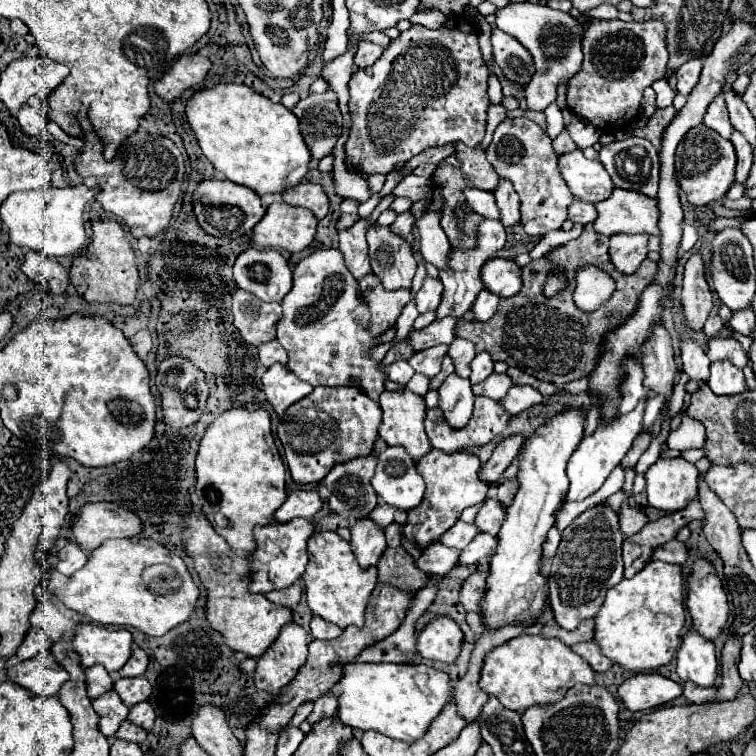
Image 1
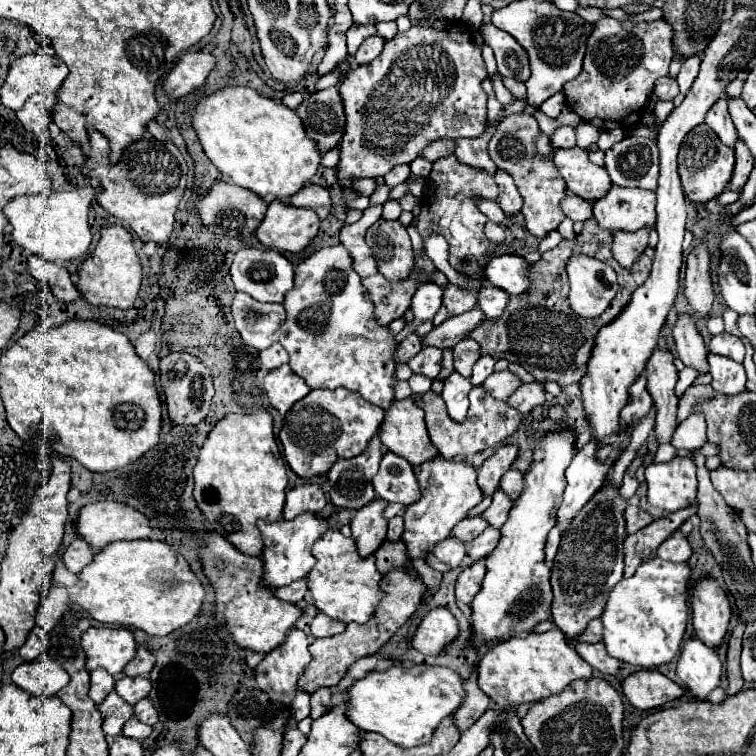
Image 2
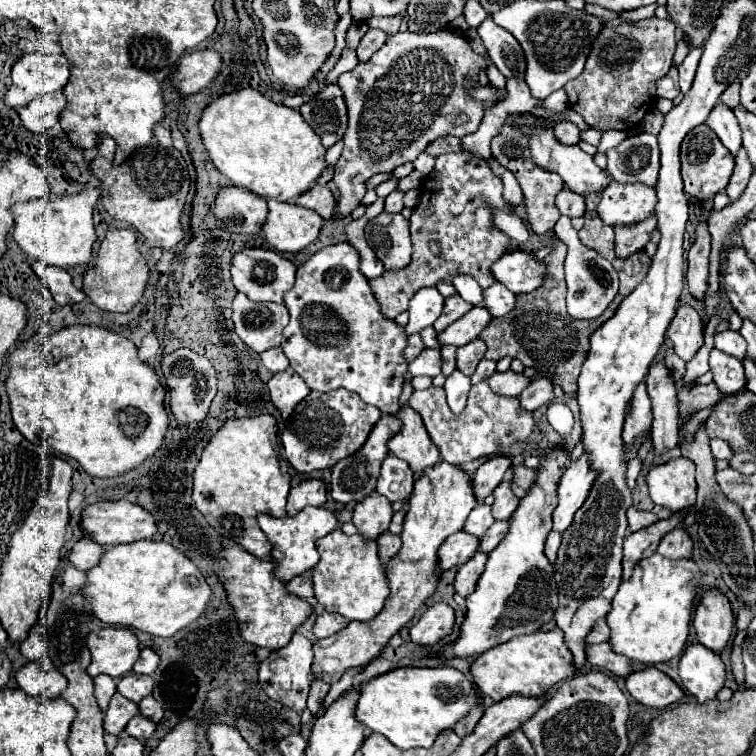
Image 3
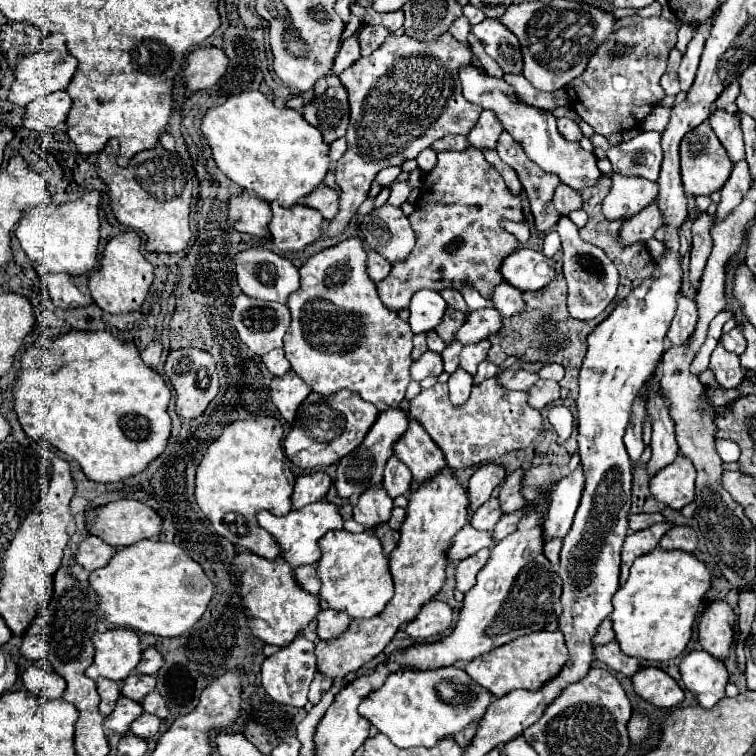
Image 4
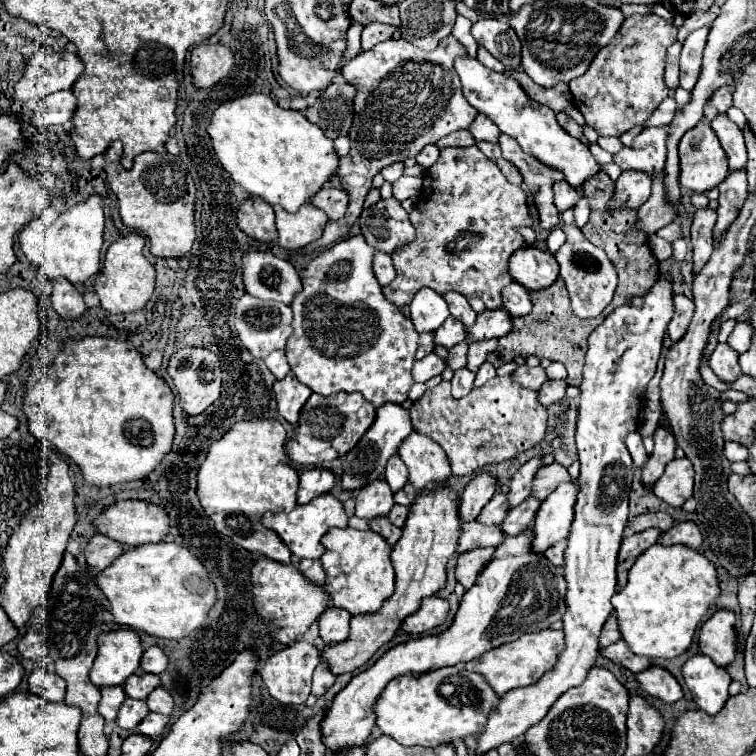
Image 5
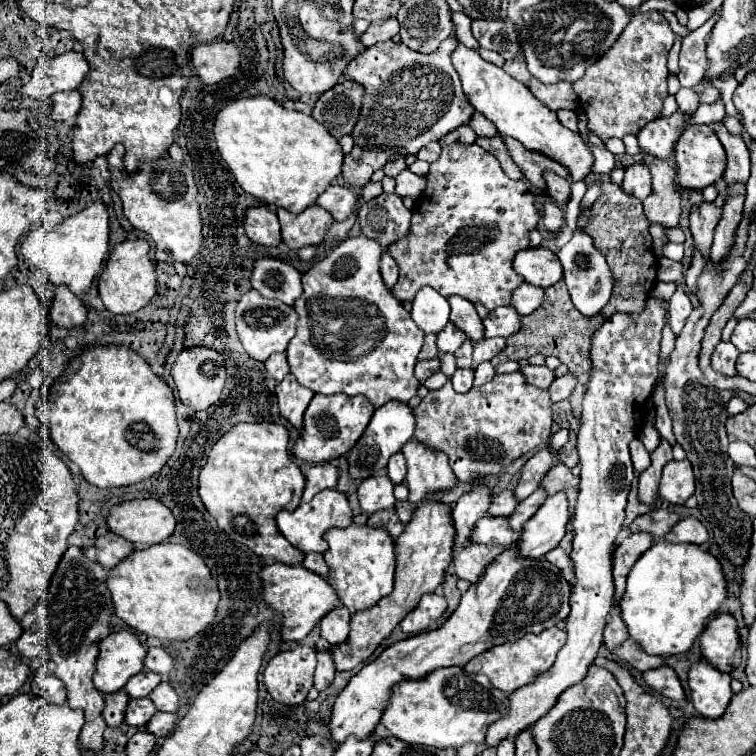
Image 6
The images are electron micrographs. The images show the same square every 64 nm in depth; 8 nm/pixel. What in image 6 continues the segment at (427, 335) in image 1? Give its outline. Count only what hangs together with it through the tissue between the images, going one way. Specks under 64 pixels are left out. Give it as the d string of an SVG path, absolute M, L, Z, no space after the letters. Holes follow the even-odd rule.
M500 306L482 320L484 338L508 338L520 330L520 314L510 306Z

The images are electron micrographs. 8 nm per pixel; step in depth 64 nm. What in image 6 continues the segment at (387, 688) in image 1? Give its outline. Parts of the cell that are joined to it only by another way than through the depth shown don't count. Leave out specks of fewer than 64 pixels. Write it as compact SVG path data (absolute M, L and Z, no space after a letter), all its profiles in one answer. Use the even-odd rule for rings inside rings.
M438 668L420 680L394 684L380 722L392 736L406 744L434 748L460 748L466 742L484 744L488 726L504 716L508 696L496 690L484 674L470 674L464 668Z

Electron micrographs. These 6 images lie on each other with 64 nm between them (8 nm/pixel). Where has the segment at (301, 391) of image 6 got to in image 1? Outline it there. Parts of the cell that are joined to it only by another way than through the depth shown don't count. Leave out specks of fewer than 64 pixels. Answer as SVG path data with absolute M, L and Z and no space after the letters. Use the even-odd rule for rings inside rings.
M272 364L262 376L262 386L268 402L276 410L278 416L286 412L288 406L306 398L312 392L312 386L300 380L294 372L290 372L282 364Z

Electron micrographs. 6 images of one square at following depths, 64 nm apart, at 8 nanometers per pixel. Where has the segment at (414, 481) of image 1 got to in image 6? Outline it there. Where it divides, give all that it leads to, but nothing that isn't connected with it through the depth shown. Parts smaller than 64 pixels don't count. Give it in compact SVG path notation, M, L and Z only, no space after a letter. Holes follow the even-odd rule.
M398 452L390 458L388 462L388 478L392 484L402 484L404 478L406 478L406 460L404 460L404 454Z

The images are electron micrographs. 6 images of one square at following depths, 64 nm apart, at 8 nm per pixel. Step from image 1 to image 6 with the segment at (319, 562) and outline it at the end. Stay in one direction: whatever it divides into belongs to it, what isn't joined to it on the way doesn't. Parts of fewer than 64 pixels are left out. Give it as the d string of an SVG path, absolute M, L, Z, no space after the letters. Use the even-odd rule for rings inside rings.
M350 524L348 528L332 528L324 534L328 542L328 550L324 552L324 560L330 568L328 584L336 590L340 602L346 608L366 610L372 608L380 598L392 592L394 584L394 542L384 528L370 528L370 526L356 526Z

